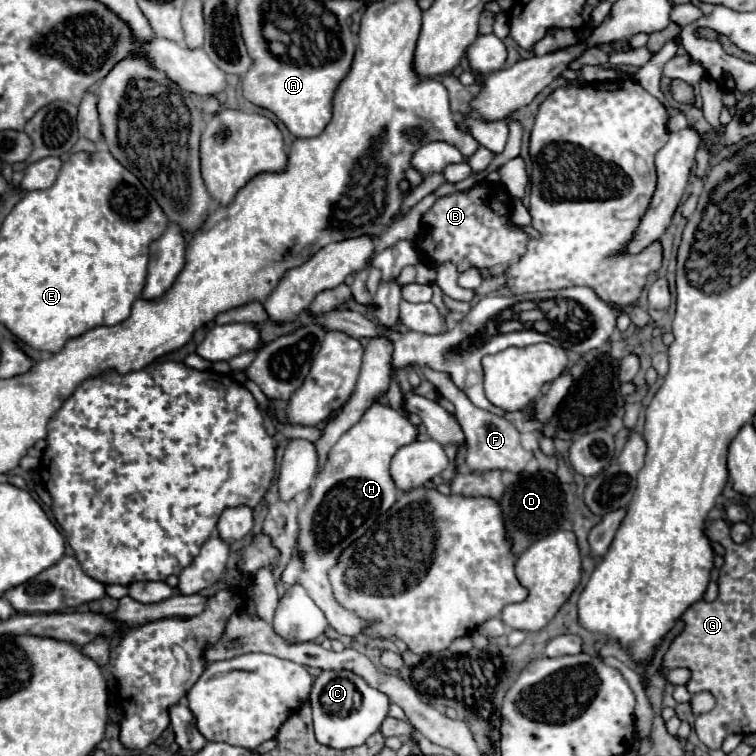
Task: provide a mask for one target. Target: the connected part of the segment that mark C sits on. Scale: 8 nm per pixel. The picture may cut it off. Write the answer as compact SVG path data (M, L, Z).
M322 671L312 685L310 705L314 711L316 741L332 749L348 749L362 745L380 729L382 719L388 715L390 699L350 671Z

